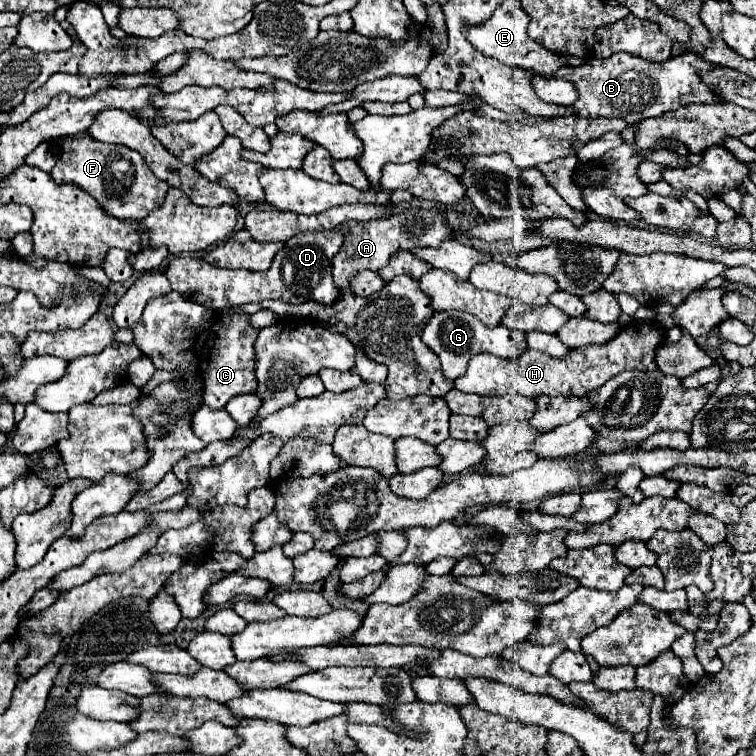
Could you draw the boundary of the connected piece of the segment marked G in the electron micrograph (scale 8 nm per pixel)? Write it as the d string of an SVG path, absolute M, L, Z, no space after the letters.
M437 311L423 329L423 341L441 359L443 375L447 379L457 379L467 371L467 361L477 353L491 353L505 359L515 359L527 349L525 333L507 329L503 323L497 327L483 325L475 315L465 311Z

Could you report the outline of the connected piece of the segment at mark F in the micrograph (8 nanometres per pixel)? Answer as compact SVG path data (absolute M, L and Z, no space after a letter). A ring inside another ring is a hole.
M77 133L73 137L59 137L51 141L51 151L55 161L55 167L51 169L51 175L57 183L73 183L79 185L83 191L87 191L93 199L99 201L99 205L113 217L141 223L143 217L157 209L165 195L167 195L167 181L157 179L151 169L147 167L145 159L123 145L109 145L95 141L89 133Z

